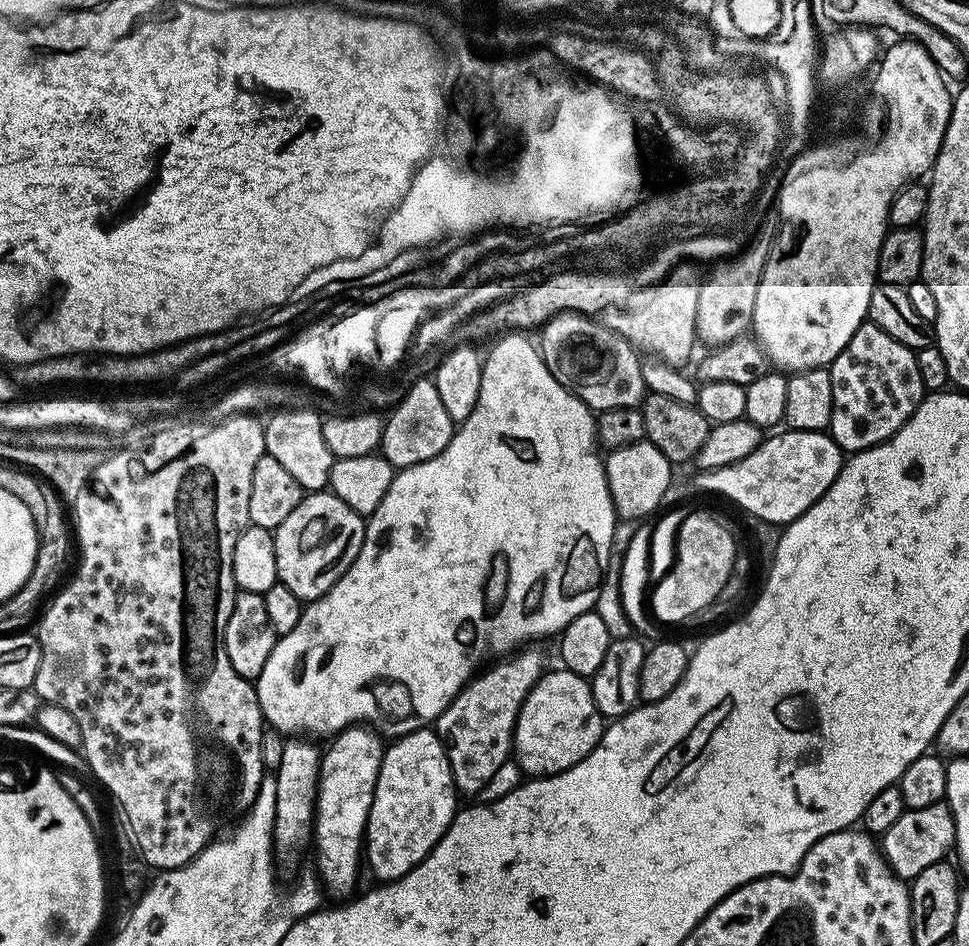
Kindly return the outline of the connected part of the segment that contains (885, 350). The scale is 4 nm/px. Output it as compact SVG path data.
M865 322L850 338L850 342L842 349L830 365L832 385L834 386L834 402L832 403L832 422L830 435L845 453L863 452L883 440L890 440L903 424L912 417L914 410L926 395L922 386L922 374L918 374L916 352L902 346L902 342L894 342L886 330L878 330L871 322Z

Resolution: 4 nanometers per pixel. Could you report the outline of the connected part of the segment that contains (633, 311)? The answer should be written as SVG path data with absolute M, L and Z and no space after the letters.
M669 278L649 288L640 288L628 300L624 312L622 335L641 353L655 358L672 368L683 369L698 345L696 319L700 284L692 280Z

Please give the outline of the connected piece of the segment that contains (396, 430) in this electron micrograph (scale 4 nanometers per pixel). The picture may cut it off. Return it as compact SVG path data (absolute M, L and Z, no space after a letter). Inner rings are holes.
M415 379L404 393L399 397L399 403L387 413L384 436L380 440L382 455L396 470L434 458L448 445L454 431L454 421L446 414L446 406L442 406L435 379Z

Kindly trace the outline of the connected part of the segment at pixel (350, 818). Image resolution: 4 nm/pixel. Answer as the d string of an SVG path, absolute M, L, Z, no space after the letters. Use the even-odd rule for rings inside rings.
M353 726L337 732L329 744L332 745L320 758L314 821L315 871L327 895L329 892L332 896L340 896L336 898L348 898L355 893L352 891L356 888L360 864L362 868L362 845L366 840L374 786L378 782L378 770L382 766L386 744L381 733L368 726Z

